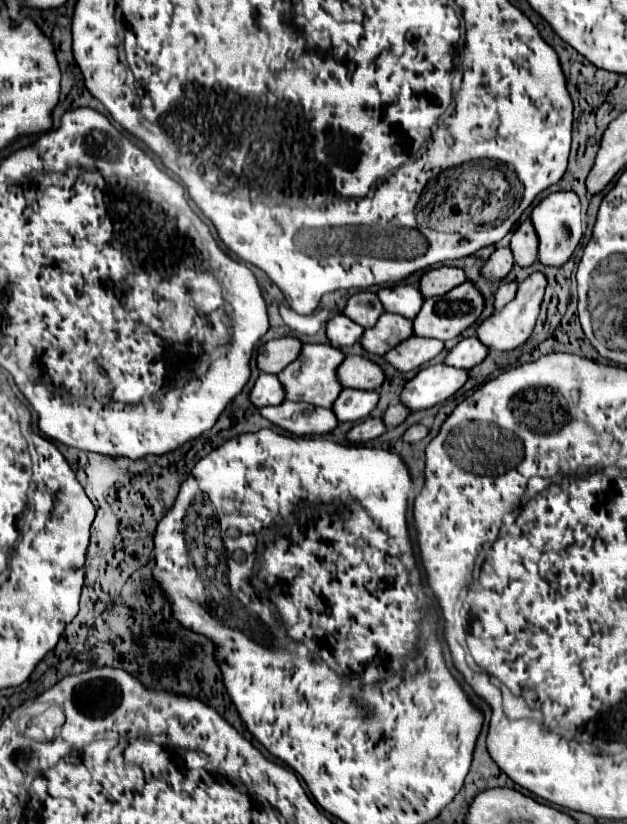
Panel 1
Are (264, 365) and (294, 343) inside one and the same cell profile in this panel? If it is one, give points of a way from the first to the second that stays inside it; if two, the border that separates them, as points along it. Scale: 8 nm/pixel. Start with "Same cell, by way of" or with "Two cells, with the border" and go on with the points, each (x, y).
Same cell, by way of (279, 352)

